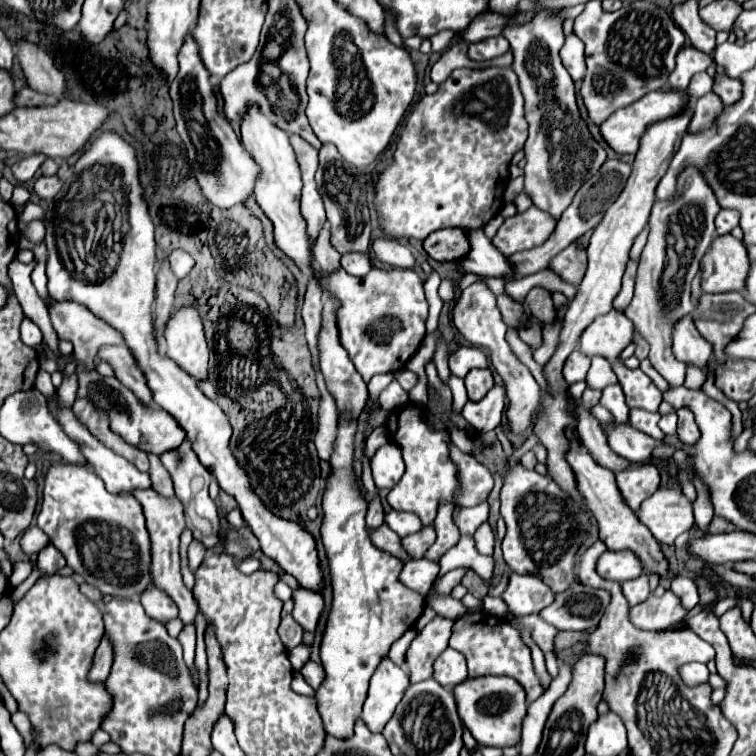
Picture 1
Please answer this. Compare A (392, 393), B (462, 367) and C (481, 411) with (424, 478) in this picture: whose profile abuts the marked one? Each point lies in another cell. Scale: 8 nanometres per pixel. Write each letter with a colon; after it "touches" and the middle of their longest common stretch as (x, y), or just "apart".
A: touches (399, 406)
B: apart
C: apart

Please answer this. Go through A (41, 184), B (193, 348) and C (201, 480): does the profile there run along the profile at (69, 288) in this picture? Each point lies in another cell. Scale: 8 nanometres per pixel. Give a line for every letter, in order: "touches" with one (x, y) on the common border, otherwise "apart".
A: touches (59, 190)
B: touches (181, 367)
C: touches (199, 458)

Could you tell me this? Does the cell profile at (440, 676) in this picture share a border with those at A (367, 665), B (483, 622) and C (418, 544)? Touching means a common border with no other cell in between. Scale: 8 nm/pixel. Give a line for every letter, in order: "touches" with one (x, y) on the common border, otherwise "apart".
A: apart
B: touches (463, 657)
C: apart

